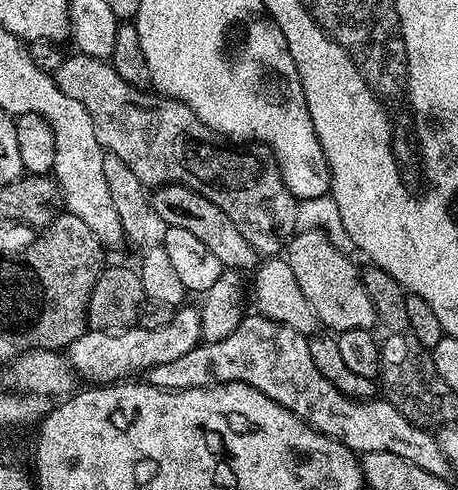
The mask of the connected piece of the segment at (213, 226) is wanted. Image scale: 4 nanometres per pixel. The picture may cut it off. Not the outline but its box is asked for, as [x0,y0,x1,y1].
[150,183,258,273]

